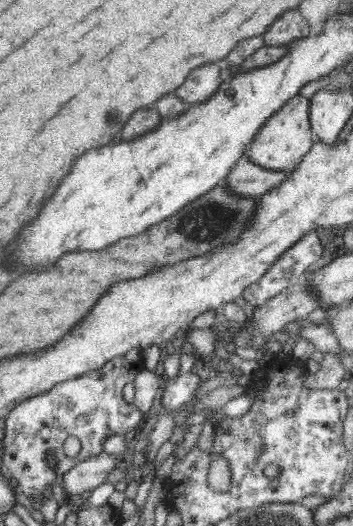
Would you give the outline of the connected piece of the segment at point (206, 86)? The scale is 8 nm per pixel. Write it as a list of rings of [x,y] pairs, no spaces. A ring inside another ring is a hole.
[[[203,63],[195,67],[176,89],[176,94],[185,102],[194,103],[203,100],[212,93],[221,82],[221,68],[219,63]]]

